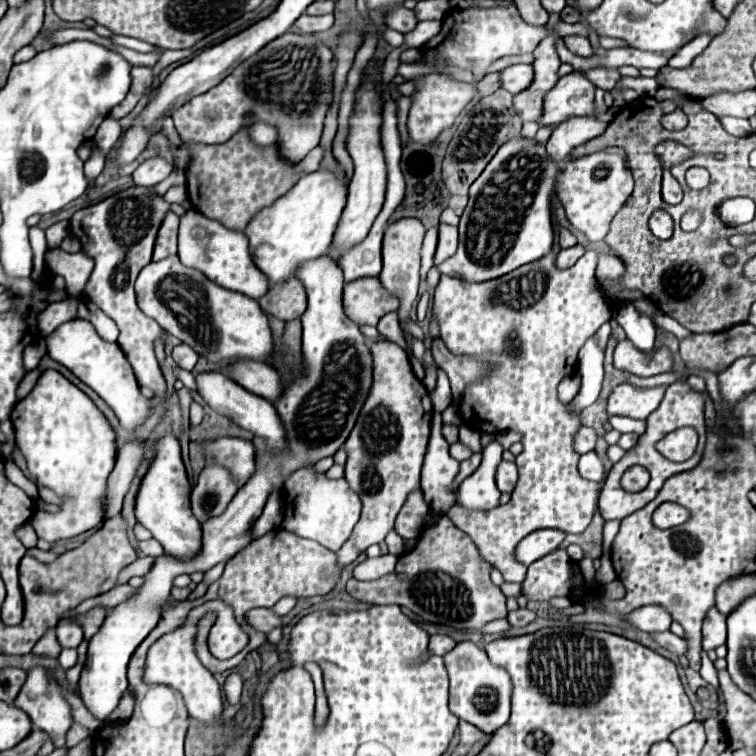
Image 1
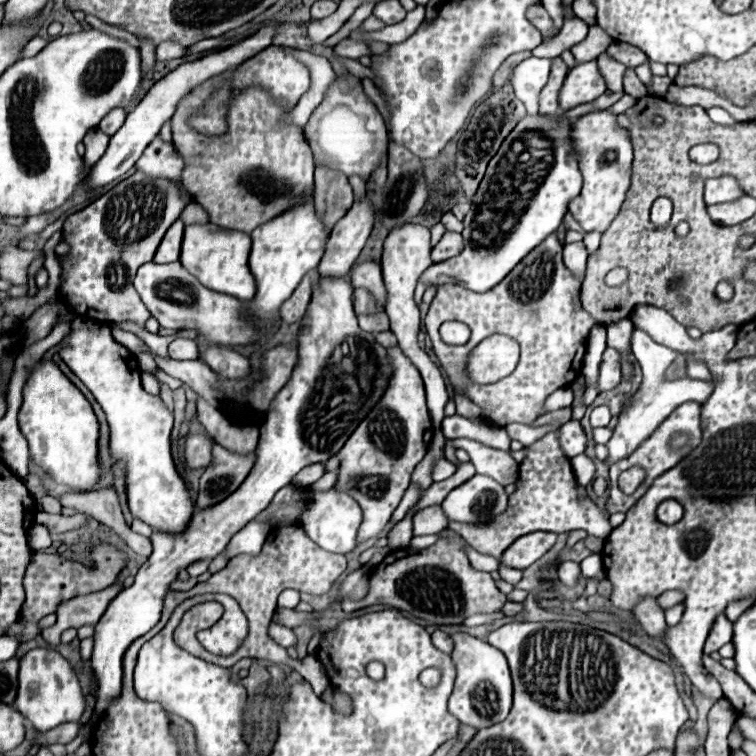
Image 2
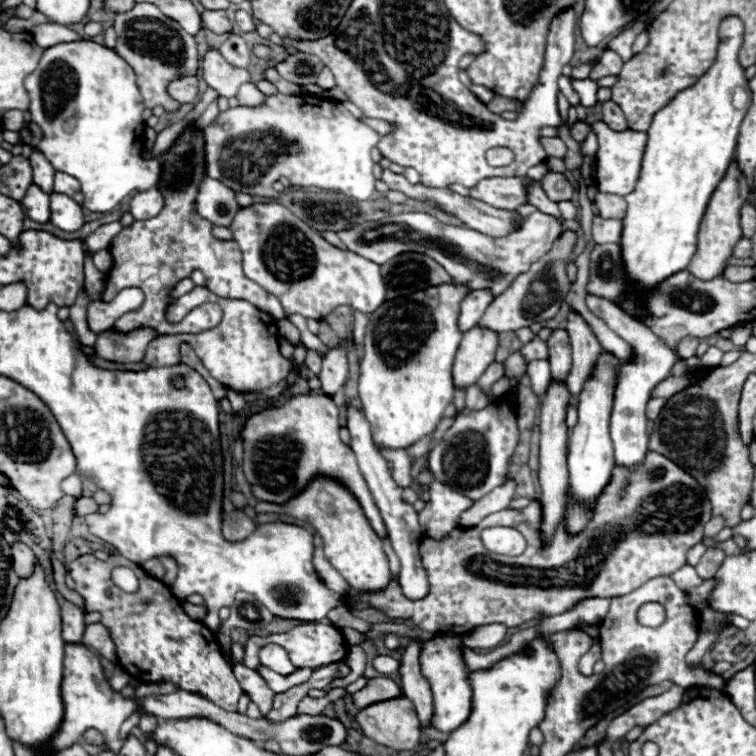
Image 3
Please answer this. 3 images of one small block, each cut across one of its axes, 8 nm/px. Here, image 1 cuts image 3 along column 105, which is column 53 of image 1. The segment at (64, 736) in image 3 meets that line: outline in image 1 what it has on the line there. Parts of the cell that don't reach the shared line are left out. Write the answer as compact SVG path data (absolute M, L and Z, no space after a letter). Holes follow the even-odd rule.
M36 666L36 668L28 670L26 682L24 682L18 698L14 700L14 706L24 710L30 716L34 728L40 728L40 730L52 734L54 736L54 746L58 746L58 748L64 746L66 732L72 726L72 708L70 708L70 704L66 702L66 698L62 694L62 686L58 686L42 666Z

